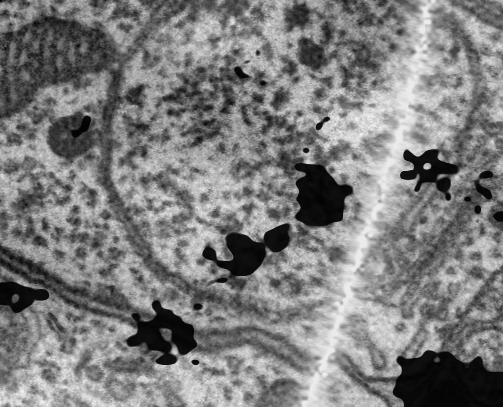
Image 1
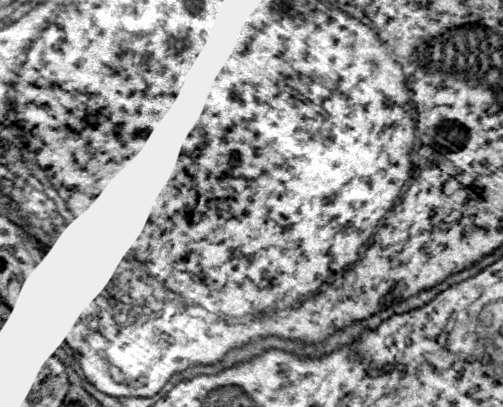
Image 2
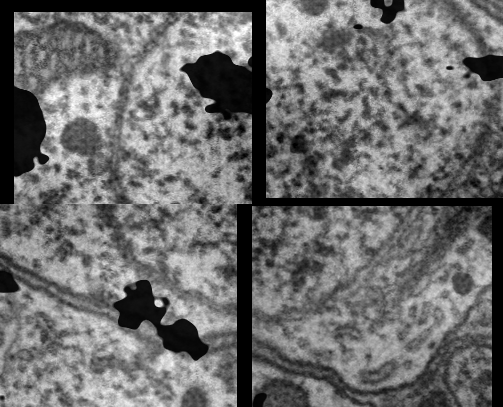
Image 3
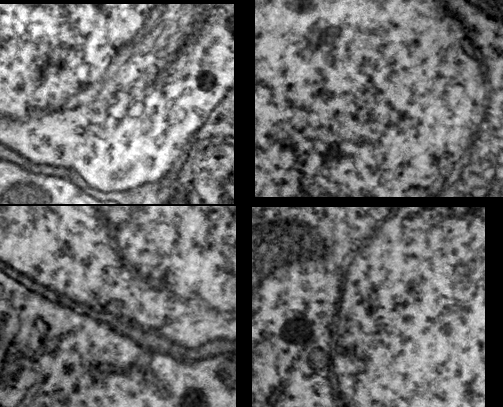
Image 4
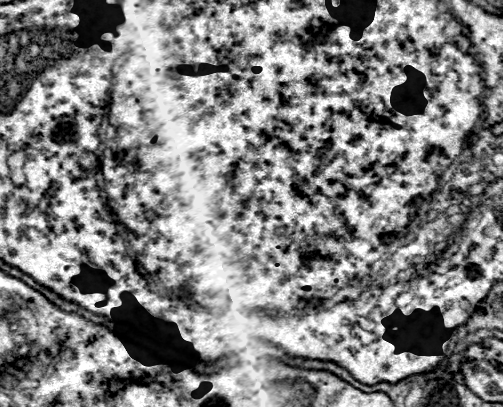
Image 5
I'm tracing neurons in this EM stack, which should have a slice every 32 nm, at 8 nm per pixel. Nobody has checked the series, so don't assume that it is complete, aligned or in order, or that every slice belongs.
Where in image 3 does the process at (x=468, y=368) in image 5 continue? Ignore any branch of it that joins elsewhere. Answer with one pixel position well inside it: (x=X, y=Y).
(x=479, y=377)

